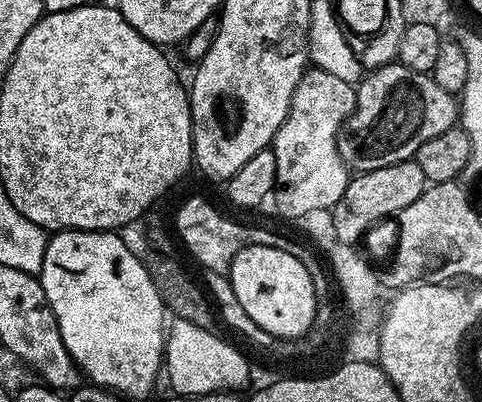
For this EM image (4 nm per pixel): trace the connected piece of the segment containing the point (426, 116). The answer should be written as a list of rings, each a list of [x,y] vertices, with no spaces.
[[[393,64],[379,66],[378,69],[365,73],[356,86],[356,107],[344,123],[336,140],[336,147],[342,156],[344,165],[356,172],[386,168],[390,164],[407,162],[415,159],[418,148],[426,140],[434,140],[458,122],[458,102],[446,88],[438,88],[431,74],[419,74],[410,68]]]

